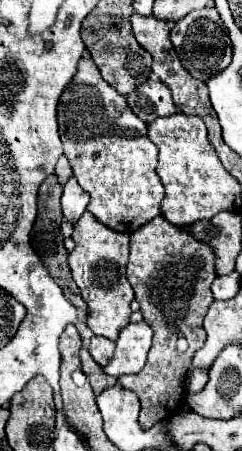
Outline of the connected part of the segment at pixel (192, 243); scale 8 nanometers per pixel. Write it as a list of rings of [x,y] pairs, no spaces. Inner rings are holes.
[[[157,215],[153,221],[133,231],[129,247],[131,257],[127,263],[127,279],[131,281],[135,299],[141,305],[145,323],[153,329],[153,345],[145,367],[139,373],[121,375],[119,383],[139,397],[139,425],[141,429],[149,429],[157,421],[177,413],[183,405],[187,363],[203,345],[203,317],[213,303],[211,283],[217,277],[215,251],[211,245],[195,239],[187,229],[167,223],[163,215]],[[175,253],[179,253],[179,257],[175,257]],[[179,333],[183,333],[189,341],[189,349],[185,353],[179,353],[175,347]]]

